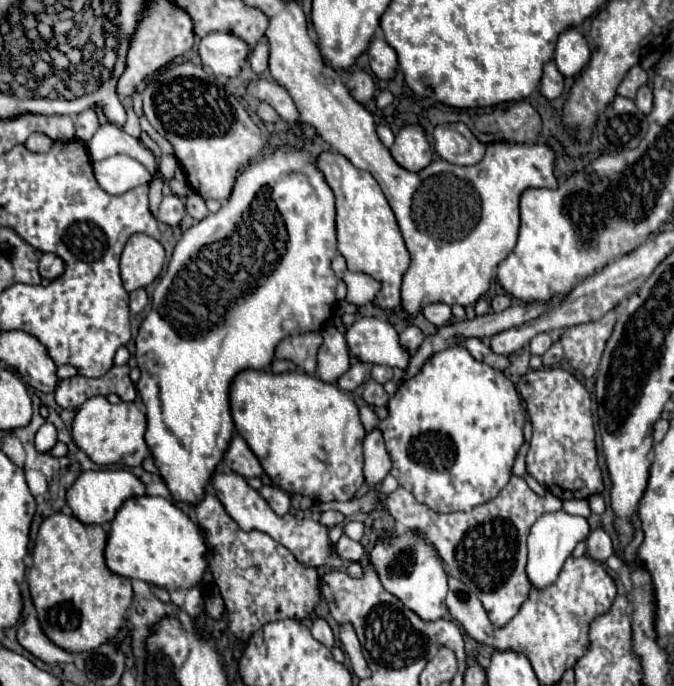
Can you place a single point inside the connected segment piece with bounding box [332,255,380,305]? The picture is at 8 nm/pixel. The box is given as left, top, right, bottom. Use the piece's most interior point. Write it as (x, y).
(361, 288)

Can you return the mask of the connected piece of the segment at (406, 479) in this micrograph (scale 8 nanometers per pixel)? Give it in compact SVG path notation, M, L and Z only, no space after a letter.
M454 345L454 347L448 347L440 353L436 353L422 367L422 371L418 375L404 381L404 385L394 393L394 397L388 403L388 417L384 421L380 421L380 431L384 435L386 449L388 449L388 455L392 459L392 471L390 473L400 481L400 485L404 489L408 489L420 503L428 505L430 509L434 509L438 513L452 513L452 511L472 511L476 505L482 505L482 503L494 499L506 487L508 479L512 477L512 465L514 465L514 459L518 455L518 449L524 443L524 437L522 437L524 421L526 421L526 417L524 417L520 397L518 397L518 391L516 391L514 383L502 371L496 371L496 369L488 367L486 363L480 363L480 361L472 359L472 355L468 355L468 351L464 351L464 347Z

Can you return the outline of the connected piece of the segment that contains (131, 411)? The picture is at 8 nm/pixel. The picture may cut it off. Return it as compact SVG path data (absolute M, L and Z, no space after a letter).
M96 395L82 403L72 421L72 441L82 449L94 463L112 465L122 463L128 467L140 467L150 451L144 443L146 415L134 403L110 403L104 395Z

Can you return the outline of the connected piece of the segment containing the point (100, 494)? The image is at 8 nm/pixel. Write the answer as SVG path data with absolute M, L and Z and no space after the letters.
M82 471L74 485L66 491L66 503L72 515L82 523L110 523L122 503L132 495L144 495L144 483L130 471Z

